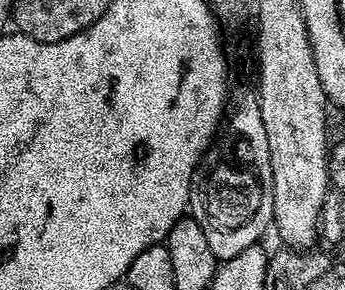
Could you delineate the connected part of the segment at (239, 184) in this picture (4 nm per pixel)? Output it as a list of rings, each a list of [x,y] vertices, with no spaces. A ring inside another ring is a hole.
[[[249,91],[237,101],[237,106],[228,110],[223,121],[224,128],[201,157],[196,171],[193,172],[193,182],[189,188],[188,212],[203,227],[203,235],[207,239],[211,251],[218,262],[232,262],[234,259],[248,254],[252,245],[262,240],[265,232],[270,232],[273,225],[273,208],[275,207],[275,187],[271,175],[271,146],[267,143],[267,131],[263,127],[261,102],[257,100],[256,92]]]

